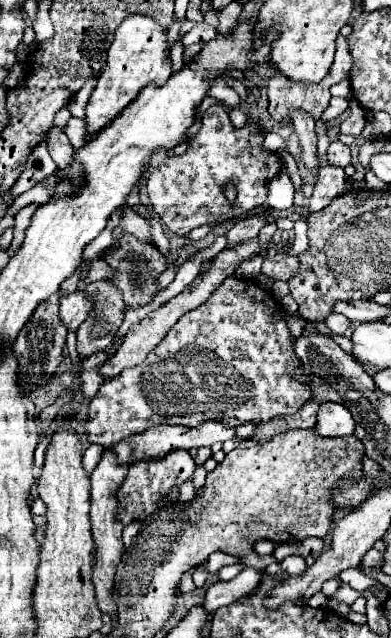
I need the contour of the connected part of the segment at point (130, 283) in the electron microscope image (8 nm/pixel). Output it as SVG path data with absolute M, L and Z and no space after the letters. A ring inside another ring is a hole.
M121 236L119 248L105 250L103 260L115 270L111 284L115 284L123 292L123 302L127 304L127 312L139 310L139 308L151 304L153 298L159 294L157 278L165 270L165 256L153 244L139 244L139 240L135 240L135 236Z

